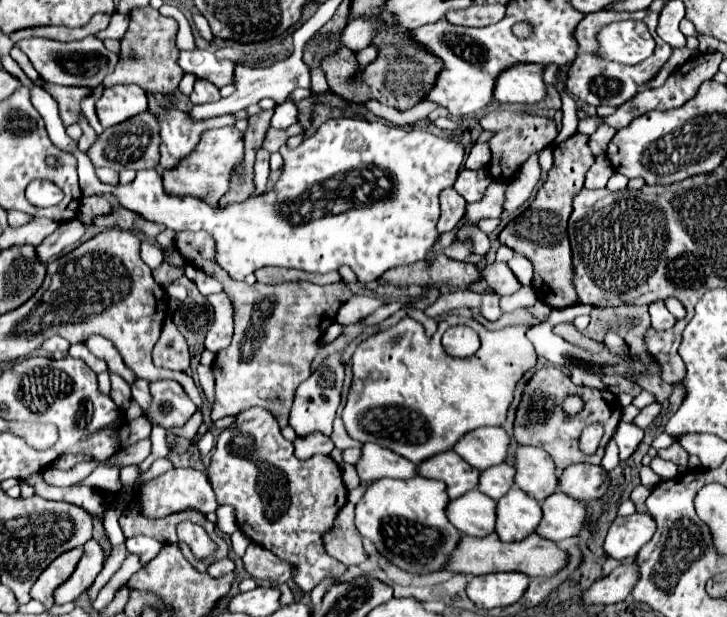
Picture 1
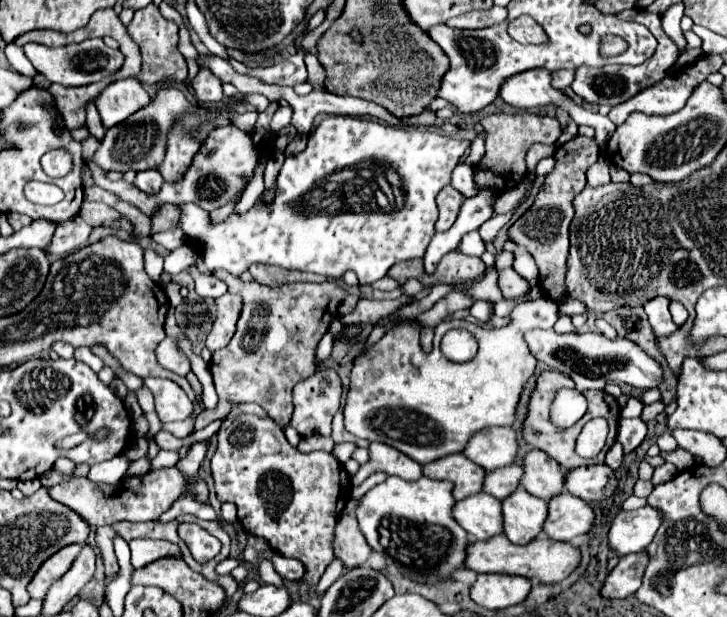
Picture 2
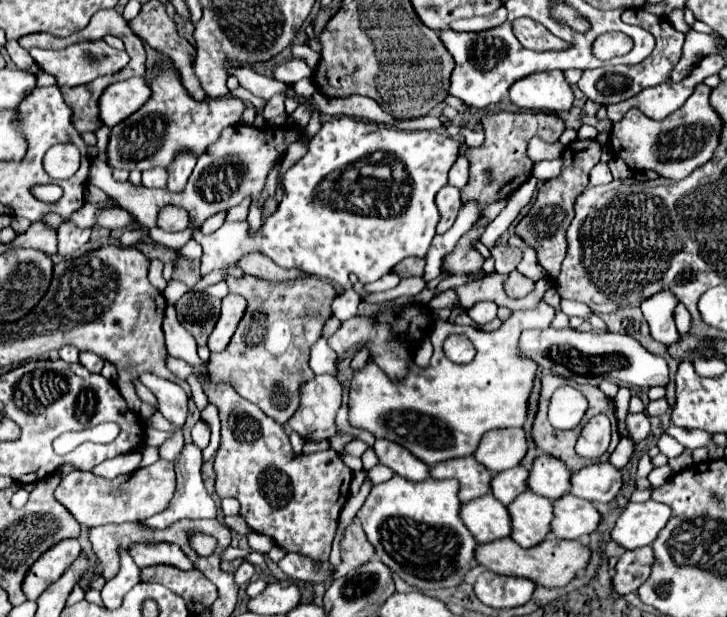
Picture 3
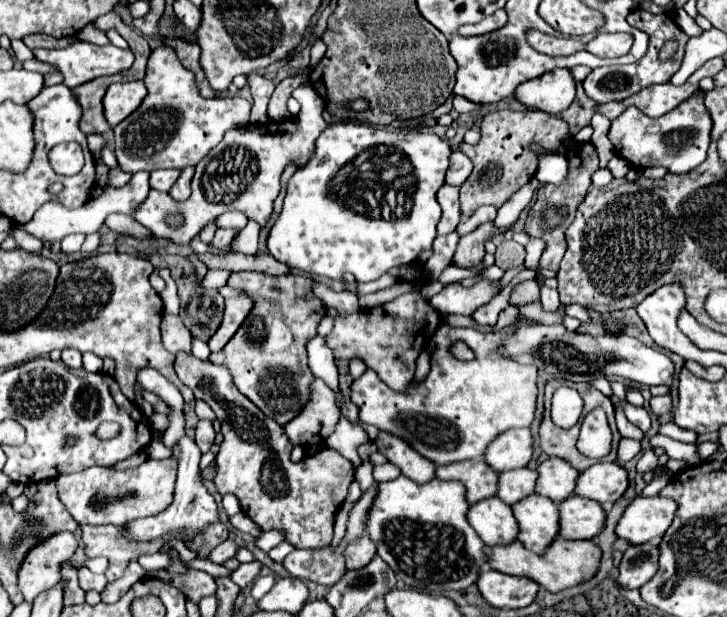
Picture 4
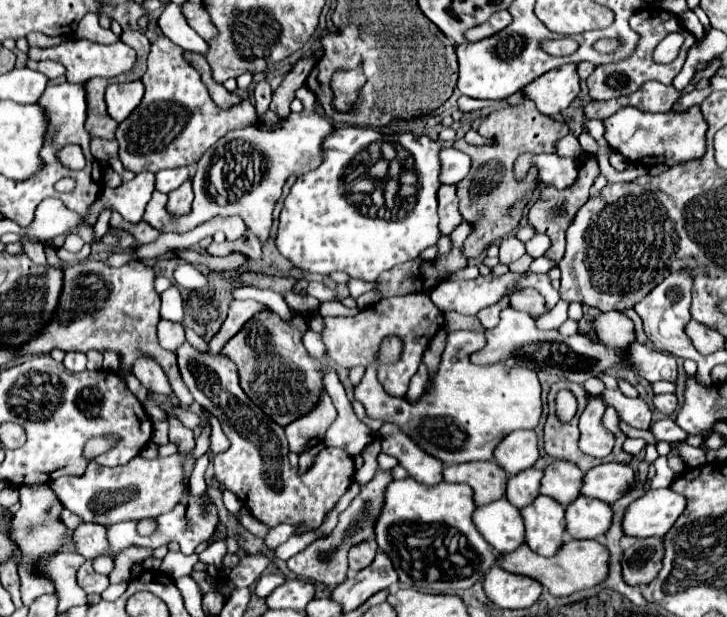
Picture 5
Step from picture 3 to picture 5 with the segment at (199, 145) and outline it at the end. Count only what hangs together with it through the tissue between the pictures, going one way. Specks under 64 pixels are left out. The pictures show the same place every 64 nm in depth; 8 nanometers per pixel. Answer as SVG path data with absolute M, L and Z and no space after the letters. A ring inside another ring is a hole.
M160 36L148 54L148 70L142 76L146 94L140 106L118 124L116 140L120 144L120 160L126 170L138 174L142 170L158 172L164 168L180 168L196 164L202 154L214 146L226 132L246 128L256 122L256 110L250 100L224 110L208 96L200 74L182 58L182 48ZM128 130L128 148L126 148Z

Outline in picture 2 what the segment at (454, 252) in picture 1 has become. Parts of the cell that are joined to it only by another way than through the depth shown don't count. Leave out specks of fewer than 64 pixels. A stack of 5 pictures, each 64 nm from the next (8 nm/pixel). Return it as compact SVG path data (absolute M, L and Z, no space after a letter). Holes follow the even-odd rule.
M477 230L464 235L456 250L468 256L478 257L486 251L484 242L482 241Z

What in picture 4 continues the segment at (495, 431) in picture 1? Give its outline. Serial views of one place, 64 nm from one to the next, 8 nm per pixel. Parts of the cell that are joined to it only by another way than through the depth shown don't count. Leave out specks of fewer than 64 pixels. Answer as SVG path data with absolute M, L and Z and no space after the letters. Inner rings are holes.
M528 428L506 430L498 434L484 452L484 462L496 472L522 468L532 456L532 434Z

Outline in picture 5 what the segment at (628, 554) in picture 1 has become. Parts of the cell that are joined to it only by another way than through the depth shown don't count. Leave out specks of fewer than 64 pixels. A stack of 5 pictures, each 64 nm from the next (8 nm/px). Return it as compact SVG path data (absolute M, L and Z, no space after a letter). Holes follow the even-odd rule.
M670 488L646 490L644 496L628 506L622 520L622 532L634 538L662 538L680 512L684 512L684 496Z

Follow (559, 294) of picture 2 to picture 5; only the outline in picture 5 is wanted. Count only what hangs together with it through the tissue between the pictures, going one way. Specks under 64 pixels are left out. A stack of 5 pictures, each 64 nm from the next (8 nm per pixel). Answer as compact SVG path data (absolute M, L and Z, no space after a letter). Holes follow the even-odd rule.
M588 156L588 158L580 160L580 180L576 180L570 188L564 188L564 190L558 190L558 188L554 188L554 186L542 188L542 190L540 190L540 198L538 198L538 200L534 202L534 206L530 208L530 212L528 212L528 222L530 222L530 226L532 226L538 234L546 234L546 236L552 240L548 252L544 254L544 256L550 258L552 262L562 260L562 256L564 256L564 246L566 246L566 240L564 240L566 228L568 228L570 222L574 220L578 208L588 200L588 190L590 190L592 182L594 182L594 178L596 178L598 174L600 174L598 162Z

